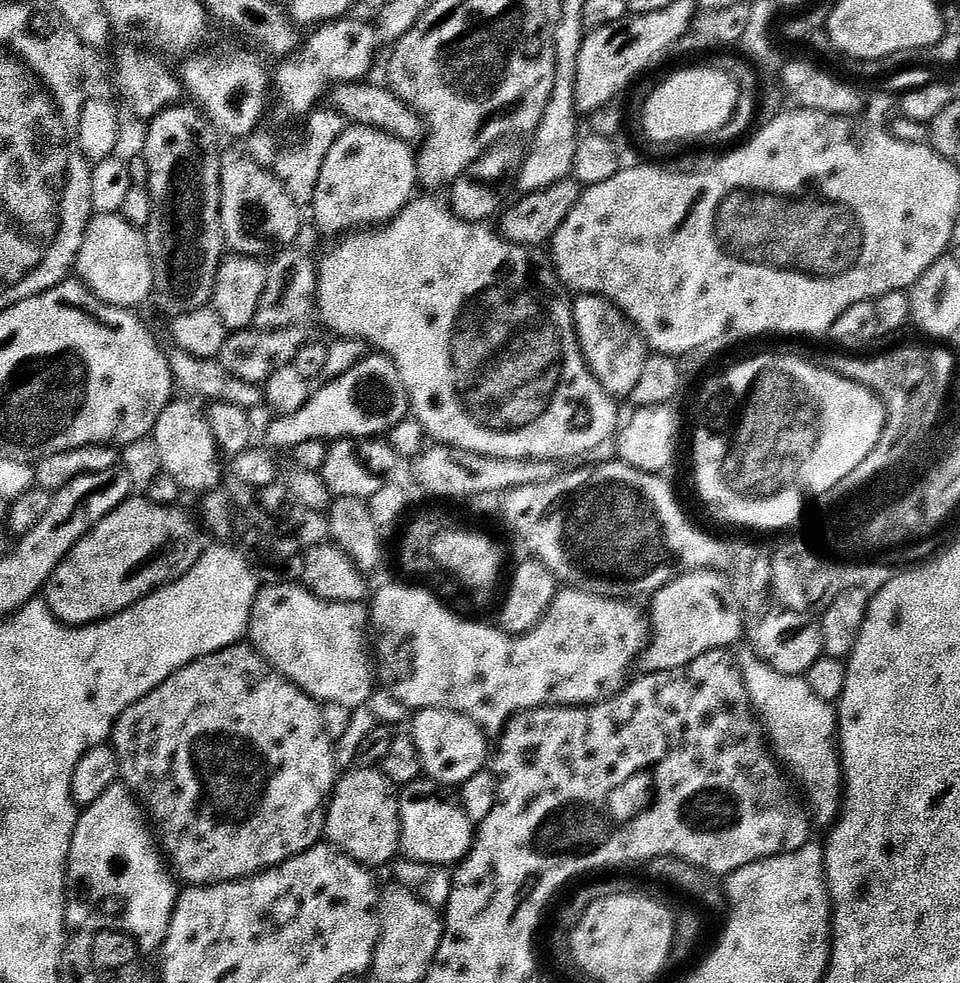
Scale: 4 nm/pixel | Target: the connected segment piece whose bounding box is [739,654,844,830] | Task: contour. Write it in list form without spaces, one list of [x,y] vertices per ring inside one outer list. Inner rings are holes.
[[[748,654],[745,660],[741,659],[739,665],[748,691],[748,701],[770,745],[771,755],[783,765],[793,781],[796,779],[800,783],[799,791],[811,823],[823,830],[831,829],[840,815],[844,794],[837,709],[818,698],[804,678],[782,674],[754,654]]]

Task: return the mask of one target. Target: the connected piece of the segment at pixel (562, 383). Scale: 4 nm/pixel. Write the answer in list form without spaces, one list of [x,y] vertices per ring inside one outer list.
[[[413,199],[408,207],[403,208],[387,224],[373,226],[367,230],[356,230],[337,239],[333,243],[337,244],[318,260],[315,307],[318,312],[320,308],[321,322],[330,331],[336,332],[332,334],[337,337],[349,336],[355,340],[363,340],[377,353],[392,360],[408,391],[411,415],[435,443],[449,444],[451,448],[490,458],[557,462],[584,456],[587,452],[602,447],[608,439],[609,443],[618,432],[617,401],[609,396],[607,390],[598,382],[598,378],[588,369],[588,363],[584,361],[580,339],[576,336],[576,324],[572,320],[570,296],[556,276],[549,253],[540,248],[511,244],[500,235],[499,231],[492,229],[491,232],[483,223],[461,220],[443,203],[440,205],[436,200],[420,199]]]

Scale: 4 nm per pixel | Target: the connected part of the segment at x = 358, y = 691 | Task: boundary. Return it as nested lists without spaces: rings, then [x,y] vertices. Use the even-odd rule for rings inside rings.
[[[296,582],[261,587],[250,614],[247,639],[273,670],[317,702],[363,708],[369,703],[374,688],[374,668],[370,663],[368,626],[369,609],[363,603],[326,602]]]

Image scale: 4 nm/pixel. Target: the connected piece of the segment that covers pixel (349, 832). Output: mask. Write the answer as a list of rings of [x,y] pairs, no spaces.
[[[357,768],[339,777],[326,805],[326,840],[369,870],[391,865],[400,852],[400,797],[374,768]]]

